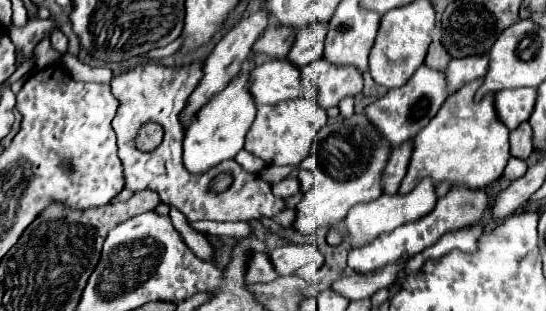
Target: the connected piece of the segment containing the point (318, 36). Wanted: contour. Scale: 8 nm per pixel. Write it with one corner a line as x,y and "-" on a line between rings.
311,24
309,28
303,28
301,32
297,32
297,38
293,42
293,48
289,50
287,60
303,68
313,60
321,58
325,34
327,34
327,24

